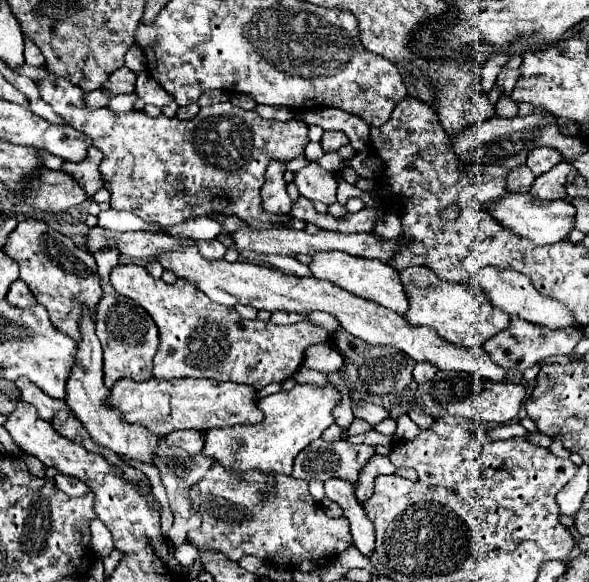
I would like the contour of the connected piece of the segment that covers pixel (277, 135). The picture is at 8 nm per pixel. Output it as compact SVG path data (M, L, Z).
M47 71L47 75L45 75L41 81L37 81L37 87L39 87L41 99L47 101L47 103L53 107L53 111L55 111L67 125L73 125L73 127L77 127L77 131L85 133L85 135L93 141L93 147L97 147L97 149L105 155L105 159L101 161L101 167L99 167L99 169L101 169L103 179L109 183L107 189L111 191L111 207L113 207L113 209L131 211L133 215L141 217L143 221L147 221L147 223L159 223L161 227L177 225L177 223L181 223L181 221L185 221L185 219L189 219L189 217L213 215L213 213L237 215L237 217L241 217L243 221L247 221L253 229L271 229L271 227L275 227L275 225L279 225L279 223L291 219L291 215L285 215L285 217L277 219L277 215L269 215L269 213L261 211L261 195L259 195L259 189L261 189L261 183L263 183L265 167L267 167L271 161L275 161L275 159L297 159L297 157L305 155L305 145L309 143L309 137L307 137L307 125L305 125L303 121L295 121L295 119L291 119L291 121L269 121L269 119L259 117L255 111L245 111L245 109L233 105L231 101L227 101L227 103L217 103L217 105L209 105L209 107L201 107L201 111L199 111L193 119L189 119L189 121L169 119L169 117L165 117L165 115L149 117L149 115L143 113L141 109L131 109L131 111L125 111L125 113L115 113L115 111L111 111L109 107L89 109L89 107L85 105L85 101L83 101L85 91L81 91L79 85L71 83L71 79L59 77L59 75L53 73L53 71Z

